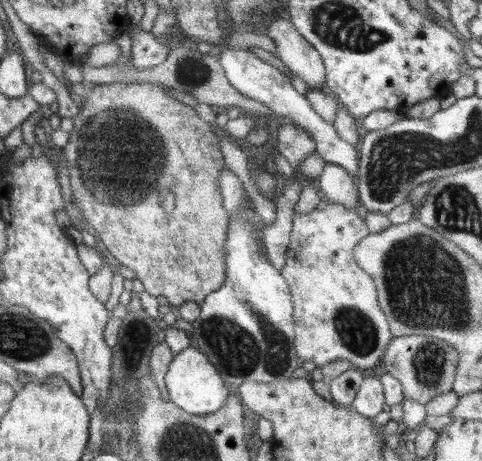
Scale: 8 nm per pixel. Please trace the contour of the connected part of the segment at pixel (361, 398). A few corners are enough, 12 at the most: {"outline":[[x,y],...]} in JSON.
{"outline":[[380,377],[362,380],[352,405],[372,420],[383,411]]}

